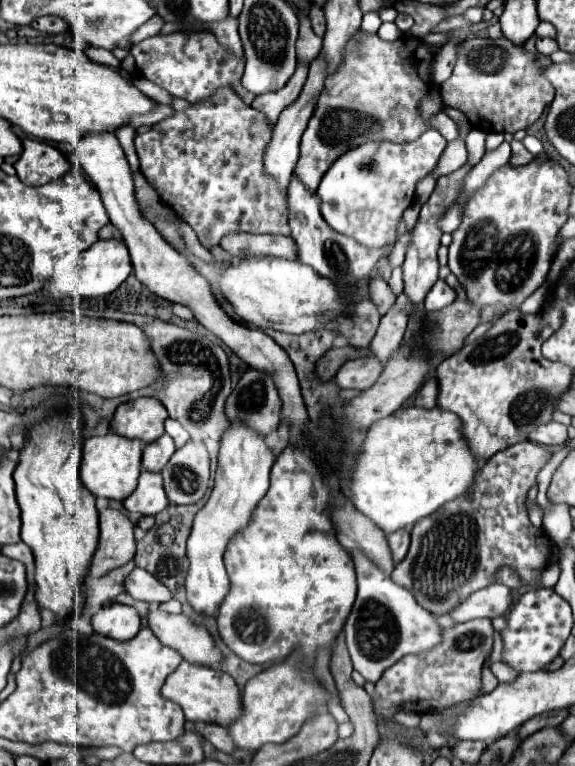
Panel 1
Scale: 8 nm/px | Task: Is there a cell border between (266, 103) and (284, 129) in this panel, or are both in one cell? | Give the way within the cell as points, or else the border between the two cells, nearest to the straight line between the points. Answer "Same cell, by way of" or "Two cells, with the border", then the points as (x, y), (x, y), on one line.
Two cells, with the border (273, 127), (279, 121), (281, 112), (284, 112), (299, 99), (307, 81), (308, 67)

